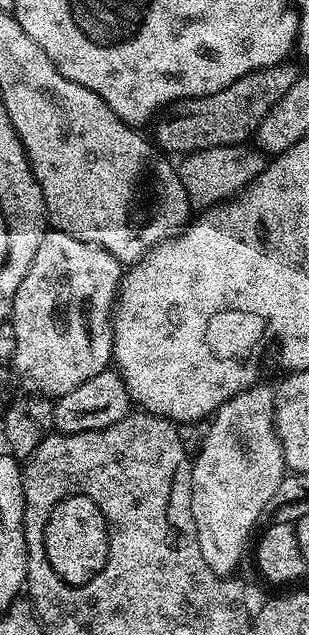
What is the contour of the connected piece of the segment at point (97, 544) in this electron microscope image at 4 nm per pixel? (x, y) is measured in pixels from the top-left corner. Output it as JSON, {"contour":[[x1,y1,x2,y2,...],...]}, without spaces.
{"contour":[[67,495,50,511,45,525,45,551,50,567,71,586,87,584,108,560,108,529,104,514,92,498]]}

